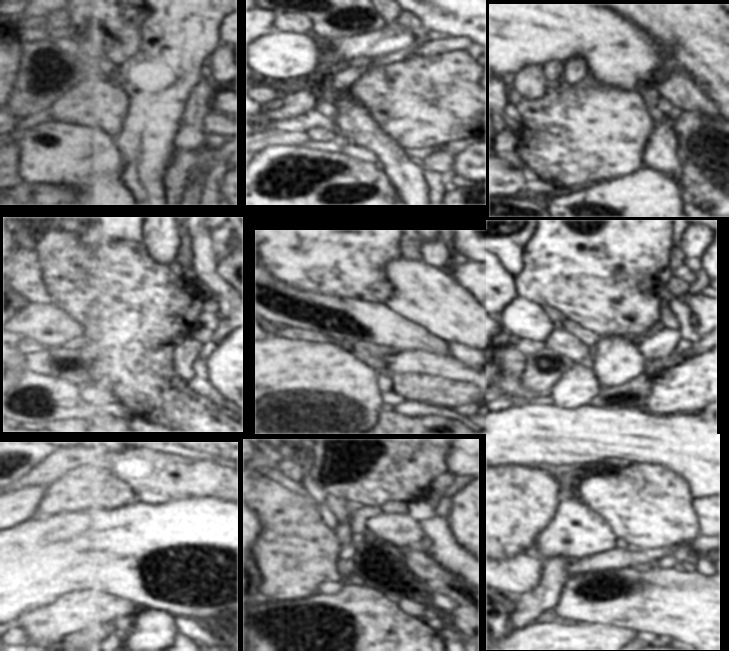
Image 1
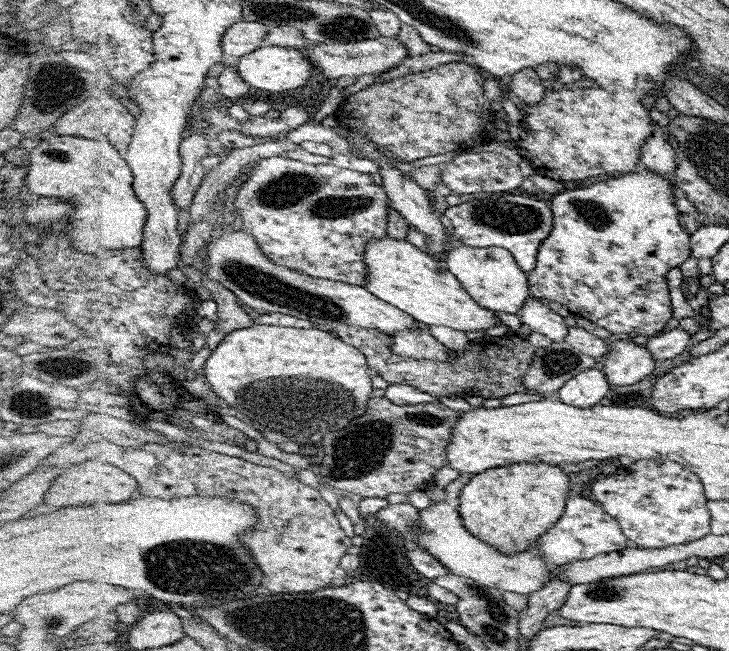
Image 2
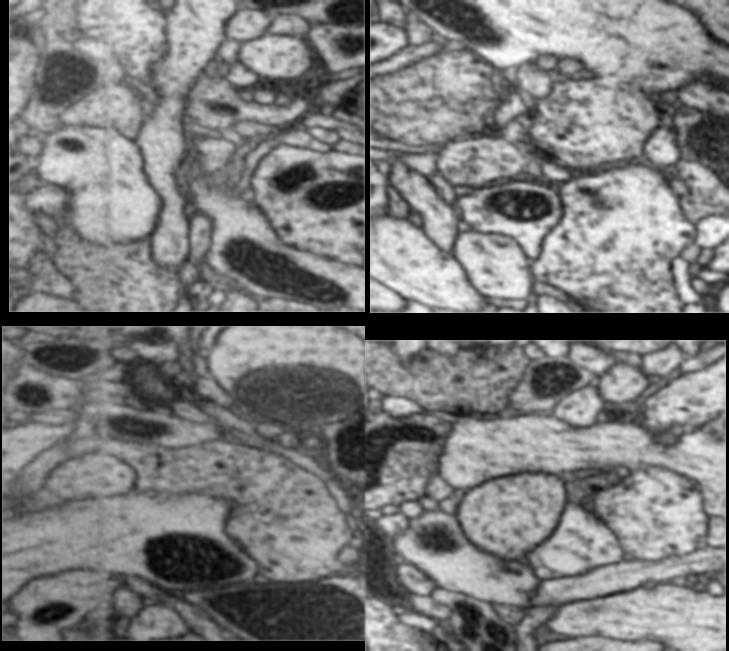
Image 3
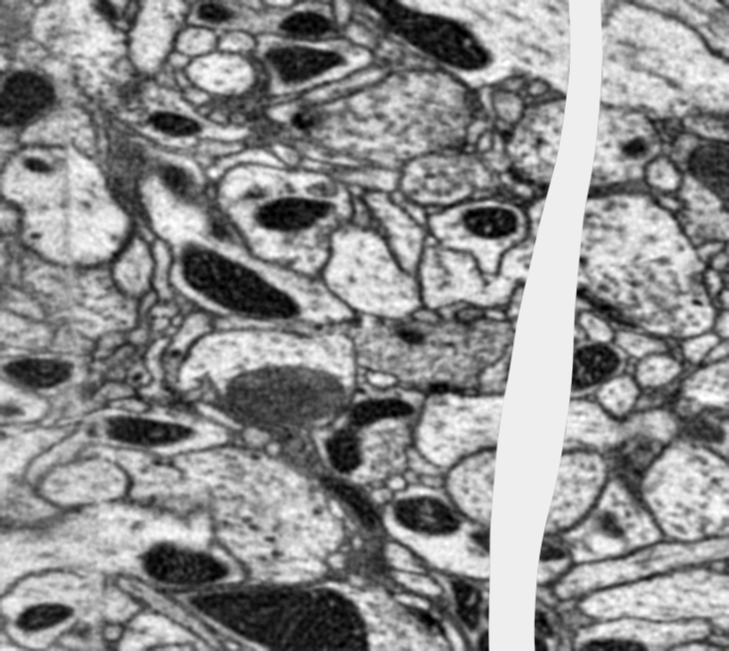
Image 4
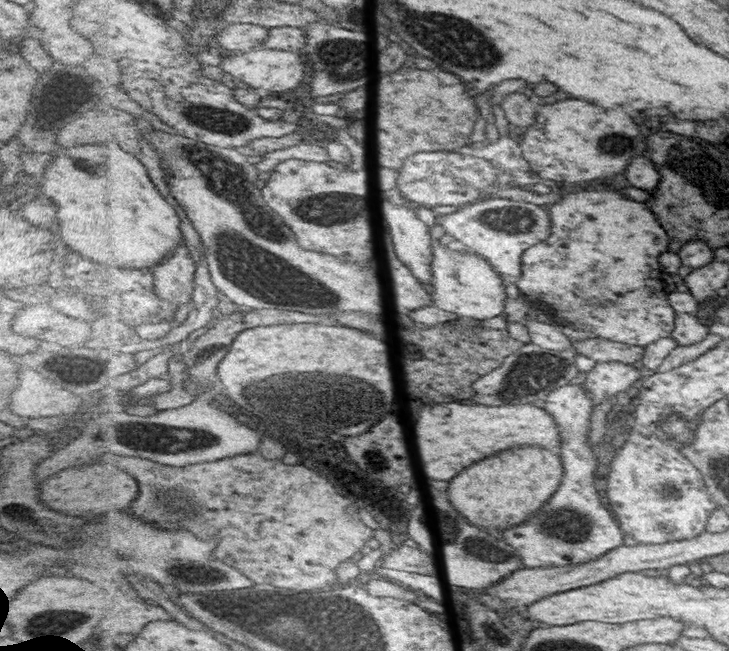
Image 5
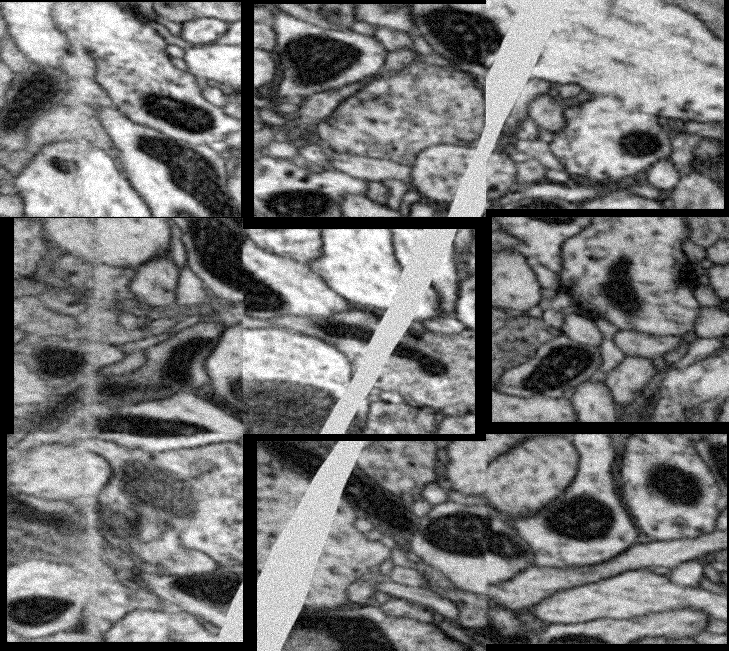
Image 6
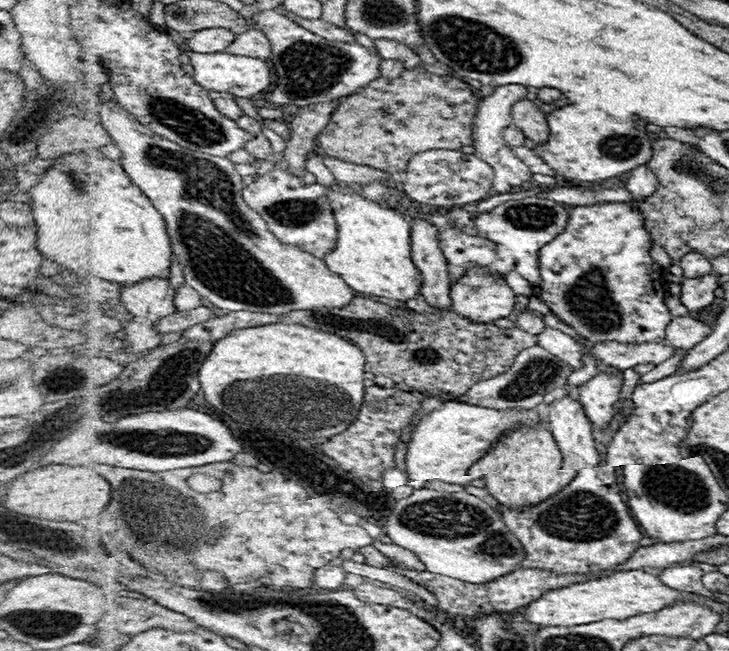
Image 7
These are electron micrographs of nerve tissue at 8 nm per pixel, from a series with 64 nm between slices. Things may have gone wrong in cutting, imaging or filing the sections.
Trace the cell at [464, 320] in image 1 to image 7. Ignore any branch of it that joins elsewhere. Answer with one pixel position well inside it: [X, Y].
[374, 254]

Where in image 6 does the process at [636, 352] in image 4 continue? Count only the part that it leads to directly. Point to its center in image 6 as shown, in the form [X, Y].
[634, 343]

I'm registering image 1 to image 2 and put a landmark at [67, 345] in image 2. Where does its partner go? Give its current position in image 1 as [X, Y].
[69, 342]

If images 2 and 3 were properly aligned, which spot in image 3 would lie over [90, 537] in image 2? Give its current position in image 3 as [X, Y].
[92, 527]

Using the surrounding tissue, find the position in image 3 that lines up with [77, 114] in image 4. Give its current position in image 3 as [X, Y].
[119, 97]

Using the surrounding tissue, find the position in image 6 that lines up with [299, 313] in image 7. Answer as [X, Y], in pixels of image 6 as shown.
[283, 316]

